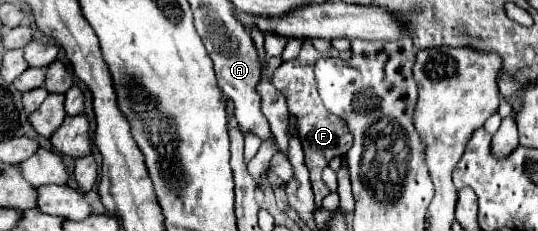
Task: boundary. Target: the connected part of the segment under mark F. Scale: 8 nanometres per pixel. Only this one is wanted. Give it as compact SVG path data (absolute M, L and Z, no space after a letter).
M304 42L298 58L290 60L290 62L284 62L276 72L274 72L274 78L272 78L272 84L286 96L286 102L288 102L288 110L292 112L292 116L296 118L296 126L298 126L298 134L300 134L300 140L302 140L302 148L304 148L304 154L306 154L306 166L310 170L310 182L312 182L312 190L314 190L314 202L316 206L322 204L324 196L330 194L328 186L322 182L320 174L322 170L328 166L328 162L336 156L346 156L350 146L352 146L352 134L348 130L348 126L344 124L342 118L336 118L334 114L330 114L318 92L316 92L316 82L314 82L314 62L320 58L320 52L310 44L310 42Z

